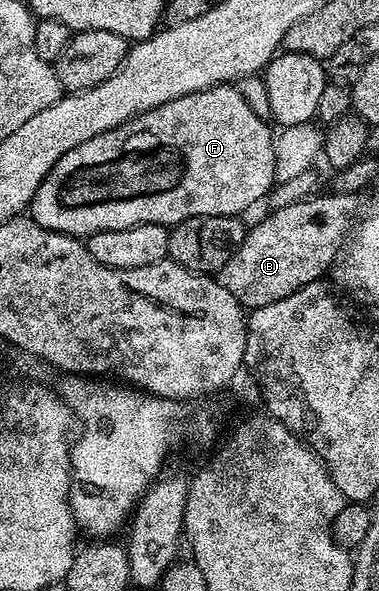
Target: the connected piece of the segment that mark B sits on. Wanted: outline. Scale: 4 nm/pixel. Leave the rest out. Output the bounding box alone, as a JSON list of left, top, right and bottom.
[215,193,359,308]

